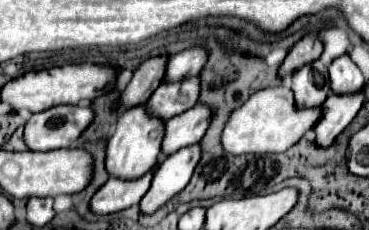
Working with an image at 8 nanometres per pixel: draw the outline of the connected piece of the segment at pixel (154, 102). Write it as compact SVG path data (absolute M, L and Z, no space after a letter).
M199 77L181 79L175 83L161 83L147 101L147 115L167 121L177 113L195 107L197 95L199 95Z

